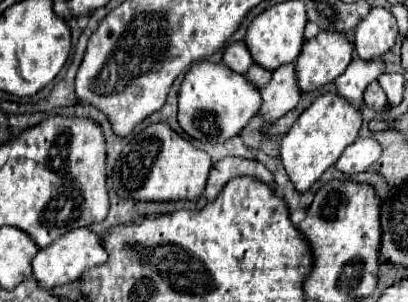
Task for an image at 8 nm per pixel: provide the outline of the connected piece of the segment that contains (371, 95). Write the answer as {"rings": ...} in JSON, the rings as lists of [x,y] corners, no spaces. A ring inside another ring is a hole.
{"rings":[[[378,81],[370,83],[366,87],[366,93],[364,93],[364,103],[374,109],[374,111],[386,111],[388,109],[388,101],[386,101],[386,95],[382,91],[382,87],[378,85]]]}

